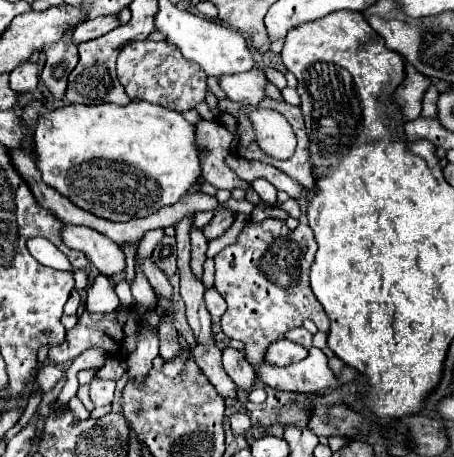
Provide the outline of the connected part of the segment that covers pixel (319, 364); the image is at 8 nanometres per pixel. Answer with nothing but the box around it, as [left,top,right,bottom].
[256,349,336,393]

